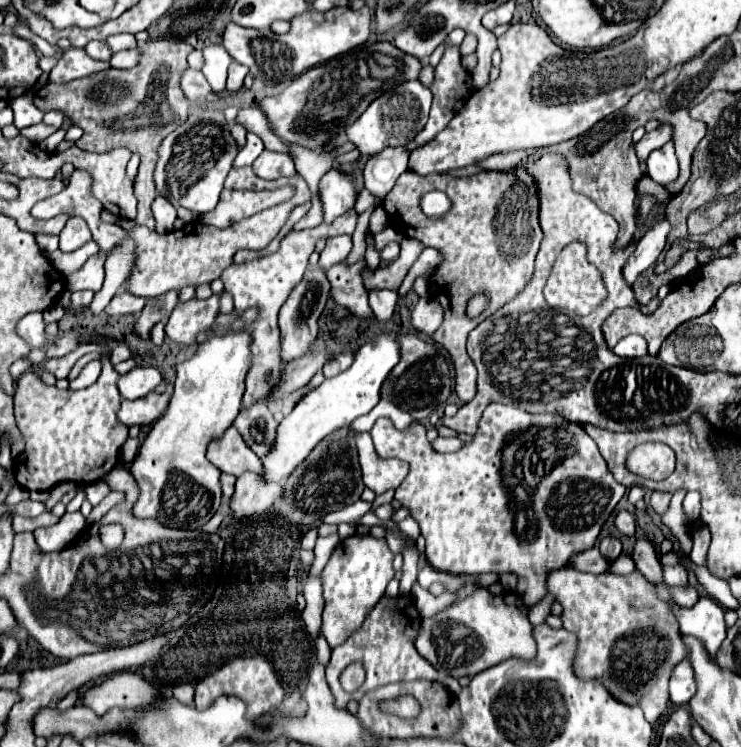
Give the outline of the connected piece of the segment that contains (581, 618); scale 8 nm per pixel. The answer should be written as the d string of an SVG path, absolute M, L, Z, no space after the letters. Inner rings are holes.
M557 569L547 575L547 595L561 603L563 629L575 633L577 651L573 669L579 679L597 679L625 705L639 705L649 723L655 723L669 703L669 675L683 657L677 619L655 597L655 589L639 571L629 575L591 575Z

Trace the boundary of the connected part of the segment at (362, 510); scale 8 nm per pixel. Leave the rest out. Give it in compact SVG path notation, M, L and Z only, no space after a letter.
M359 499L351 505L345 506L343 509L332 511L323 516L323 523L326 524L336 524L340 523L355 523L357 522L364 514L371 511L372 503L363 501Z

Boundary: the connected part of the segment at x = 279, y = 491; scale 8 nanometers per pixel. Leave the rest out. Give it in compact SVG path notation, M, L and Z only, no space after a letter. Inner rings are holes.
M245 471L237 477L231 509L235 517L251 517L265 513L283 495L283 485L265 483L259 473Z

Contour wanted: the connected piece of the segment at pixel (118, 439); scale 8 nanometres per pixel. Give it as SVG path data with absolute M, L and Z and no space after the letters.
M101 339L95 345L103 347L103 371L97 383L87 389L59 391L57 387L45 387L33 371L23 373L17 381L15 419L25 437L25 451L13 461L13 473L17 483L29 491L49 491L61 481L89 485L101 481L119 463L119 449L127 439L127 425L121 425L115 415L121 403L117 389L119 373L109 359L109 345Z

